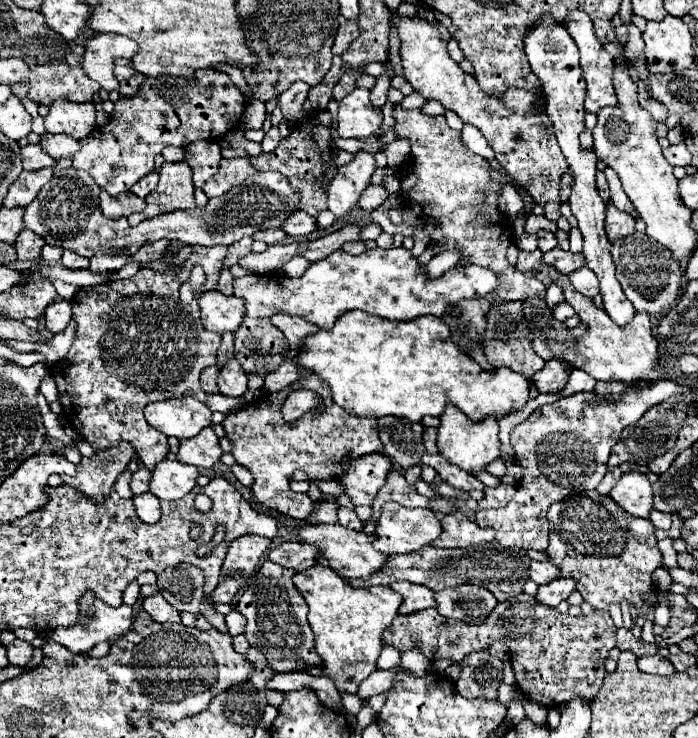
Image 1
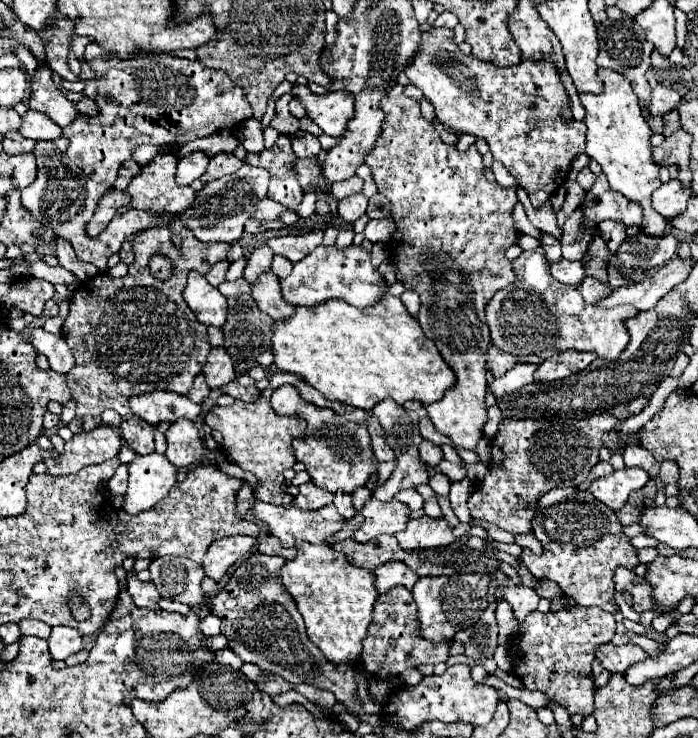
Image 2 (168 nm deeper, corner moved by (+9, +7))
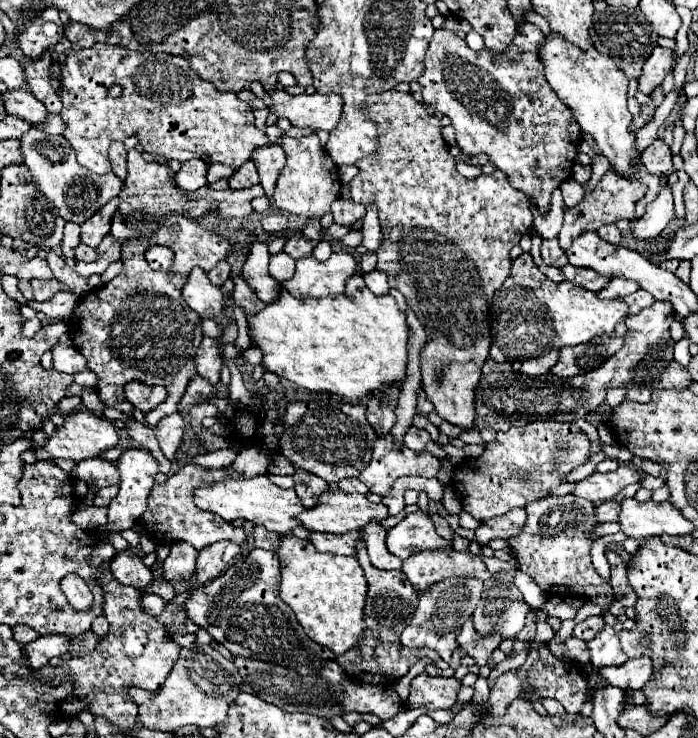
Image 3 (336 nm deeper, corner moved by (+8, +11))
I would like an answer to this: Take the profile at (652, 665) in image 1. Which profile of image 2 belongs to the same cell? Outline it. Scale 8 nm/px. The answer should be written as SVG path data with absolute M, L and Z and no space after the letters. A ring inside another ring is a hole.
M607 643L607 645L599 645L597 649L597 659L601 659L605 669L609 669L611 673L625 673L631 665L645 661L647 657L649 657L647 651L643 651L635 643L627 643L621 647L613 647Z

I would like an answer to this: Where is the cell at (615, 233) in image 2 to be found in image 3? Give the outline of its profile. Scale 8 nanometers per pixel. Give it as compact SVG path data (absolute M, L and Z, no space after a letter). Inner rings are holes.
M602 225L596 233L600 235L600 239L604 239L608 243L618 243L620 241L620 231L618 231L616 225Z

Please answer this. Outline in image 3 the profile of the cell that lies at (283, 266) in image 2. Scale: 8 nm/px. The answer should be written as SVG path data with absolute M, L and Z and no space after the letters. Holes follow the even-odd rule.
M278 253L278 255L272 255L270 257L270 275L282 283L286 279L290 279L294 275L294 269L296 269L296 261L286 255L286 253Z

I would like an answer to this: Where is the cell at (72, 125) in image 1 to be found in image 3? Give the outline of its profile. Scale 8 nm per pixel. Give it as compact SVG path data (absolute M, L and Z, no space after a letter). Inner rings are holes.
M46 51L38 59L24 59L24 73L30 91L36 95L36 99L42 101L50 113L60 113L62 101L58 93L50 87L50 63L52 63L50 51Z

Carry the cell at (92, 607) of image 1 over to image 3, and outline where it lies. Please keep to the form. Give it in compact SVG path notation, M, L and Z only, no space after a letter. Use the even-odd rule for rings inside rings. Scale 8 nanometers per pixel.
M48 635L48 637L38 637L32 643L26 643L22 651L24 651L24 657L28 659L28 667L38 671L52 657L60 657L60 655L68 653L68 647L70 647L70 639L68 637Z

